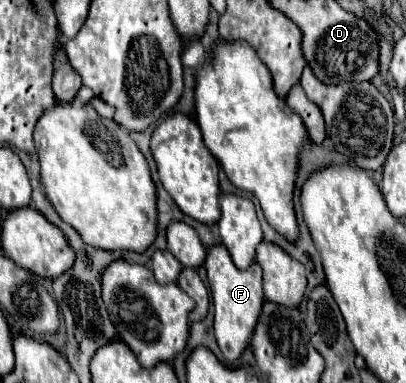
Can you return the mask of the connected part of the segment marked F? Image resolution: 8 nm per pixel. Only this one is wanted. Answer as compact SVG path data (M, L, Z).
M216 243L208 247L204 267L208 271L208 287L214 301L214 335L218 341L218 347L226 361L236 361L242 353L242 349L250 343L252 331L256 327L264 293L262 293L262 269L258 263L253 262L246 271L240 271L234 267L230 253L222 243Z

